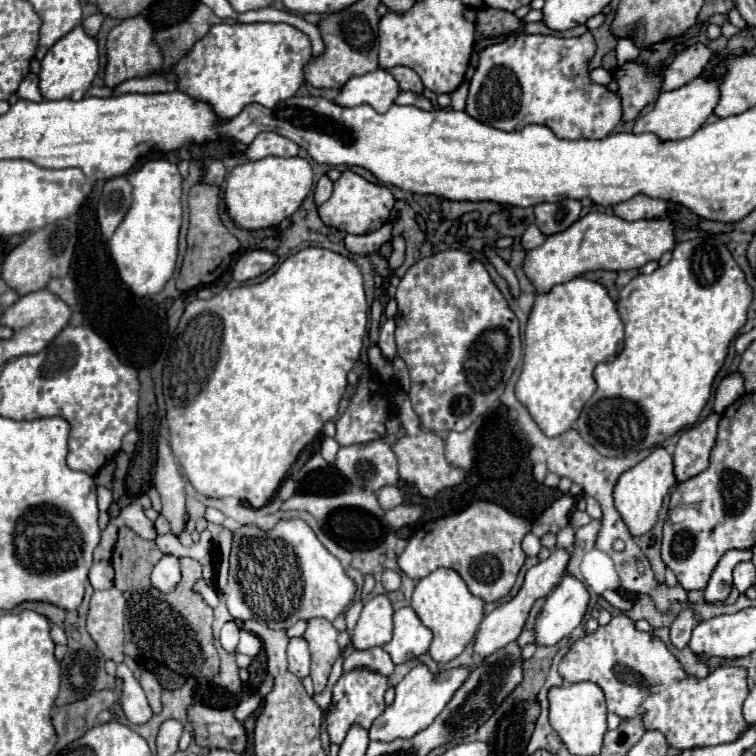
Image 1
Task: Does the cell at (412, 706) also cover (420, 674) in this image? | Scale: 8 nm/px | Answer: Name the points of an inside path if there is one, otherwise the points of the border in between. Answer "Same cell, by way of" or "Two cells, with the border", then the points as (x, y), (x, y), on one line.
Same cell, by way of (417, 699)

